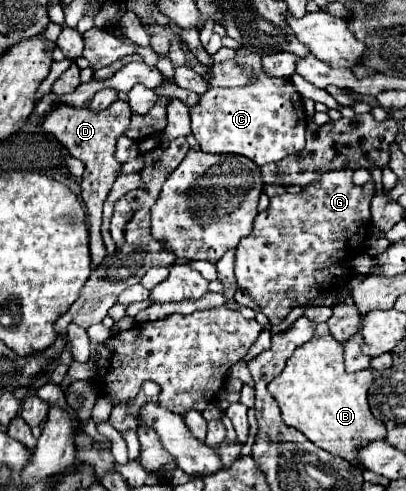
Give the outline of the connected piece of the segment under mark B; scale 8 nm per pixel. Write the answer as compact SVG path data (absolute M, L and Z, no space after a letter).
M331 333L315 335L309 343L299 347L285 363L285 369L271 379L269 393L275 397L283 421L299 429L317 447L343 457L357 465L355 449L369 441L385 439L385 425L373 417L367 391L371 387L371 371L347 373L343 365L343 345Z

